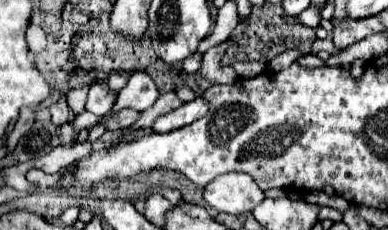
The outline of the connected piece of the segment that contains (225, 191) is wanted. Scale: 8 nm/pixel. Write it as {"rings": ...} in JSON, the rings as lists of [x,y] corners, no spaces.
{"rings":[[[224,173],[204,187],[206,203],[222,213],[250,213],[264,193],[246,173]]]}

